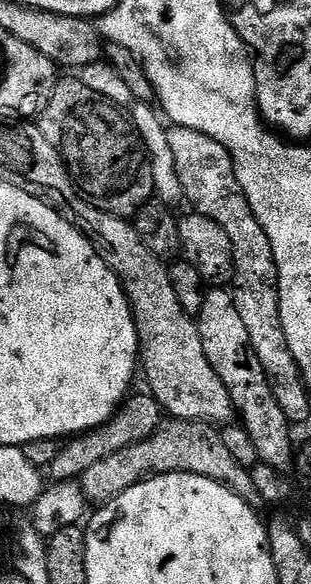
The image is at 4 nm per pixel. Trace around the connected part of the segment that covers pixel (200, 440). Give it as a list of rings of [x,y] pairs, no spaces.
[[[171,419],[159,426],[150,437],[129,445],[117,453],[109,453],[109,457],[97,461],[89,469],[85,469],[81,480],[81,490],[88,504],[102,505],[116,499],[125,489],[137,485],[154,475],[169,473],[193,473],[197,477],[209,477],[209,481],[217,481],[225,489],[232,491],[245,502],[255,505],[260,502],[257,489],[253,489],[250,470],[237,465],[237,460],[229,454],[222,434],[212,424],[194,423],[188,419]]]

